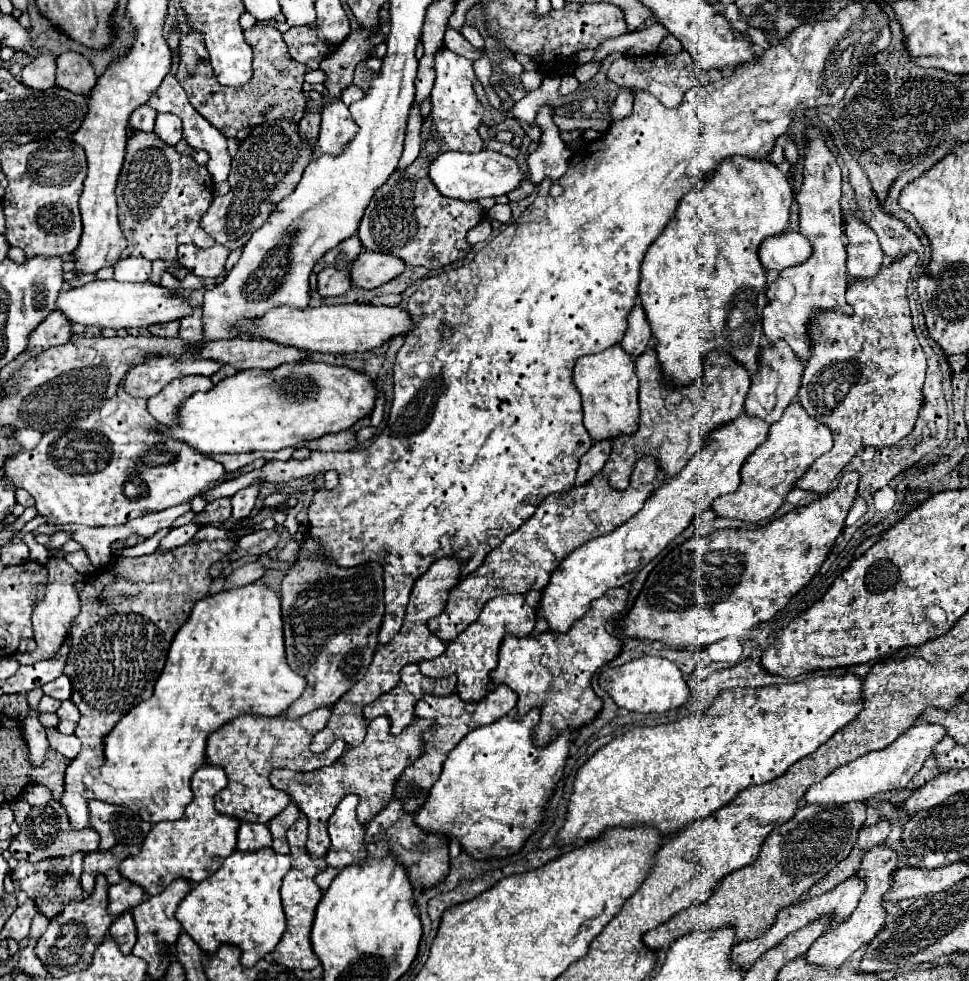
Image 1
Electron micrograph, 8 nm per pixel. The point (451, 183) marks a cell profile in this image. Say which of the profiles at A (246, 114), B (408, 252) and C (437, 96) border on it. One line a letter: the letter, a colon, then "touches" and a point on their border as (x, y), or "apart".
A: apart
B: touches (438, 189)
C: touches (466, 152)

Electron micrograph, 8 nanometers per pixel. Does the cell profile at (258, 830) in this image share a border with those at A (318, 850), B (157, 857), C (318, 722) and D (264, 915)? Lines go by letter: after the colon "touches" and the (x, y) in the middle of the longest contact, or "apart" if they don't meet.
A: apart
B: touches (237, 834)
C: touches (254, 821)
D: touches (253, 849)

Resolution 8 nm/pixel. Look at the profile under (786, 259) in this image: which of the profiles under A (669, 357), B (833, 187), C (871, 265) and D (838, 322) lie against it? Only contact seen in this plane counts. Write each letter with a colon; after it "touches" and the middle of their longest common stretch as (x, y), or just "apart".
A: touches (761, 243)
B: touches (807, 257)
C: apart
D: apart

